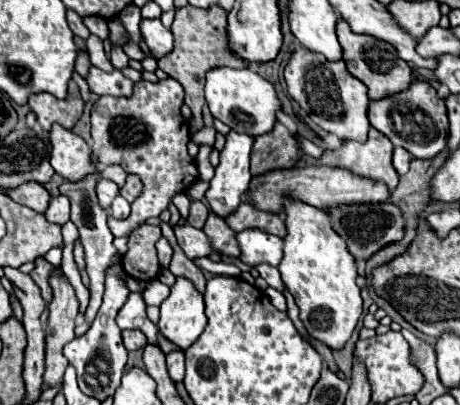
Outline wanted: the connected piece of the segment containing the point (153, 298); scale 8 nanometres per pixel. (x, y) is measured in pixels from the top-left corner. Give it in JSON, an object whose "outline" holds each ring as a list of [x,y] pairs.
{"outline":[[[158,279],[150,281],[146,285],[146,289],[144,289],[144,301],[148,305],[160,305],[168,295],[170,295],[170,287],[164,285],[164,283],[160,283]]]}

